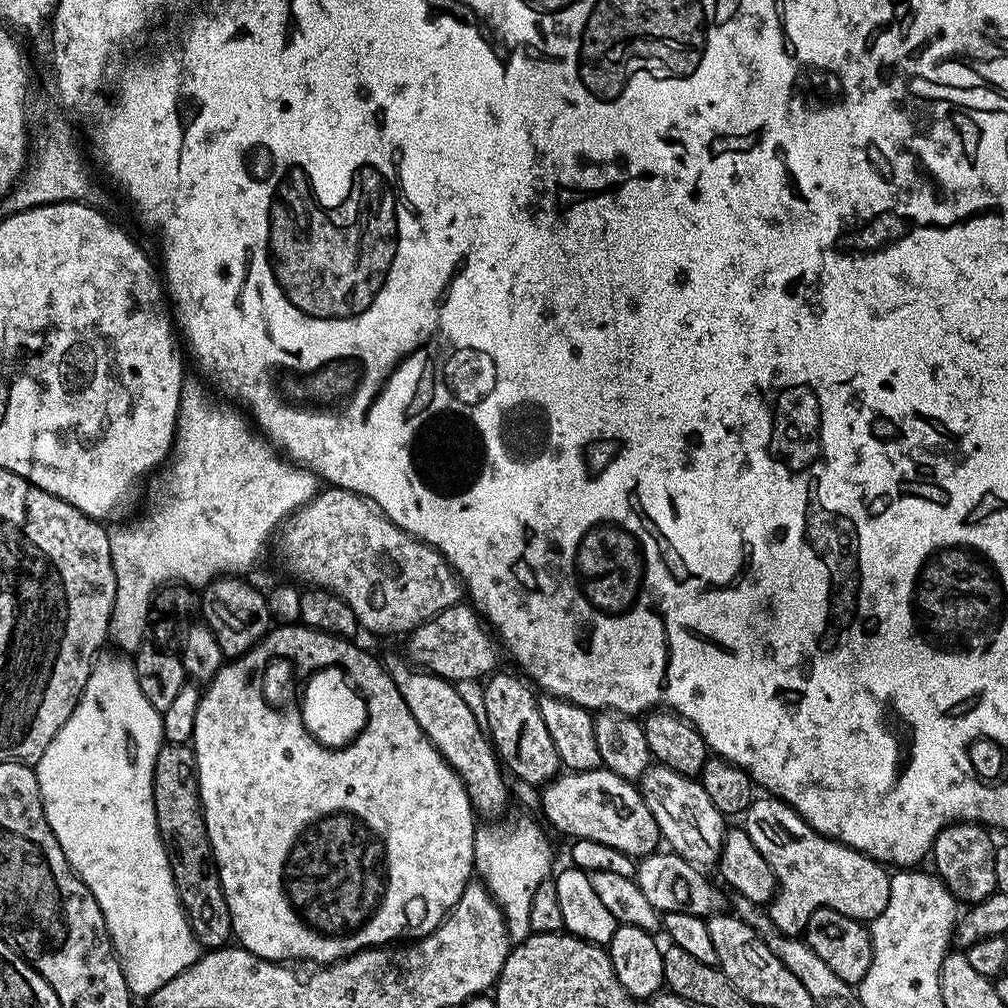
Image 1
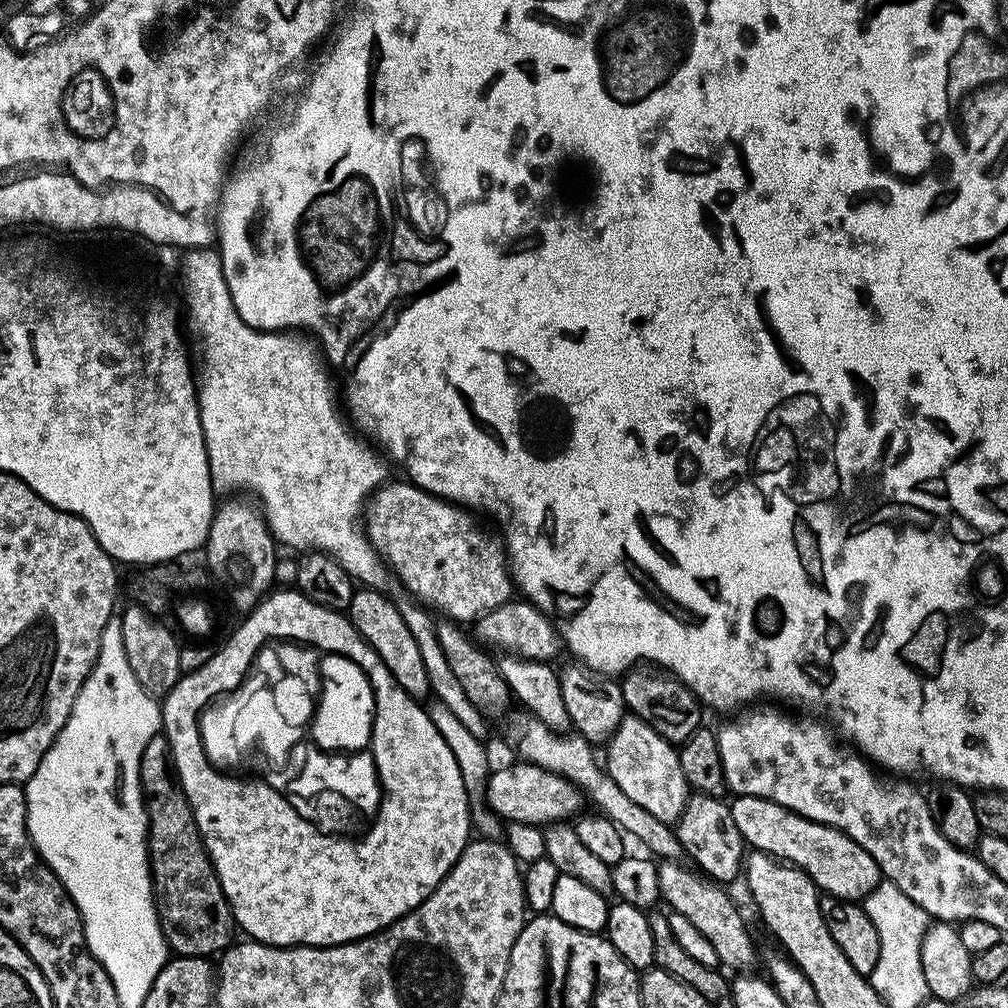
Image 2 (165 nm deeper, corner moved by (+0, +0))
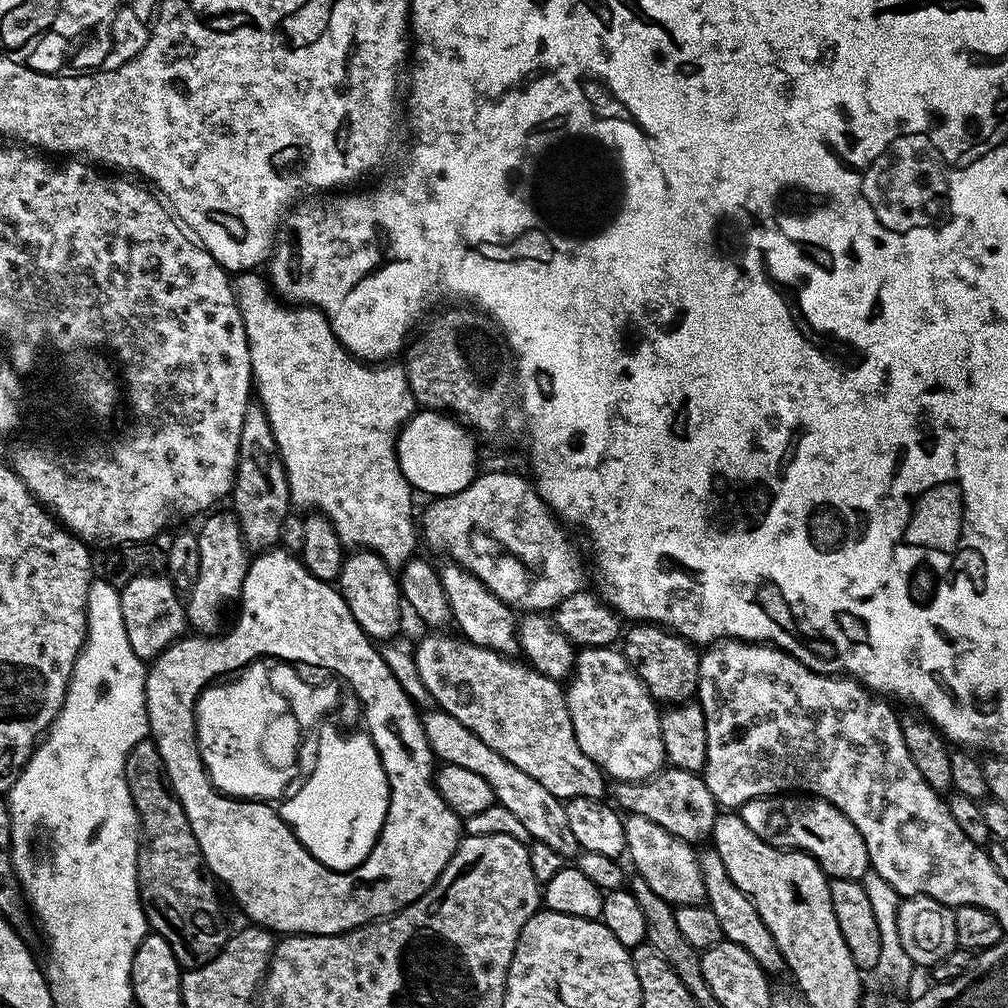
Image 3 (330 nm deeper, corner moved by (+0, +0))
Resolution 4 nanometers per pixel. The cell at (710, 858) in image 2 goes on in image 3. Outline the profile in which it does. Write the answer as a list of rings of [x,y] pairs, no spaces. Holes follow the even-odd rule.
[[[668,766],[648,780],[641,780],[639,783],[622,780],[615,787],[613,792],[611,789],[611,799],[625,813],[650,818],[650,822],[658,822],[662,830],[670,830],[670,834],[693,846],[699,845],[699,840],[707,841],[711,837],[712,827],[718,815],[718,805],[701,773]]]

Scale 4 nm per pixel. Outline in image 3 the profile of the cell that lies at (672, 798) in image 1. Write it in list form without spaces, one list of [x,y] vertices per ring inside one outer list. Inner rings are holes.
[[[581,647],[576,653],[576,666],[572,669],[566,684],[568,709],[574,726],[574,738],[582,746],[582,754],[593,760],[605,777],[613,781],[648,780],[665,767],[664,747],[660,733],[660,712],[658,705],[646,690],[646,686],[636,677],[636,670],[629,664],[623,651],[615,647]]]

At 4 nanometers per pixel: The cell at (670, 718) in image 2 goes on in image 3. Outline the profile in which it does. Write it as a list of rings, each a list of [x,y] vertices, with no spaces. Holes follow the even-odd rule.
[[[636,622],[629,628],[632,629],[629,632],[627,629],[622,636],[622,651],[652,699],[660,706],[689,703],[700,686],[700,652],[697,645],[659,624]]]

